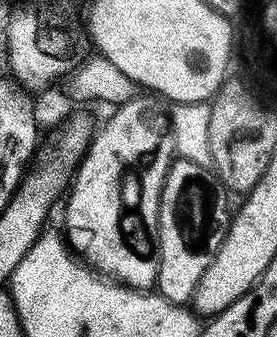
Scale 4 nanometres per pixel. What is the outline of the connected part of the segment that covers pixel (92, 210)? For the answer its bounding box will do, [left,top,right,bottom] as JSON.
[63,95,175,291]

